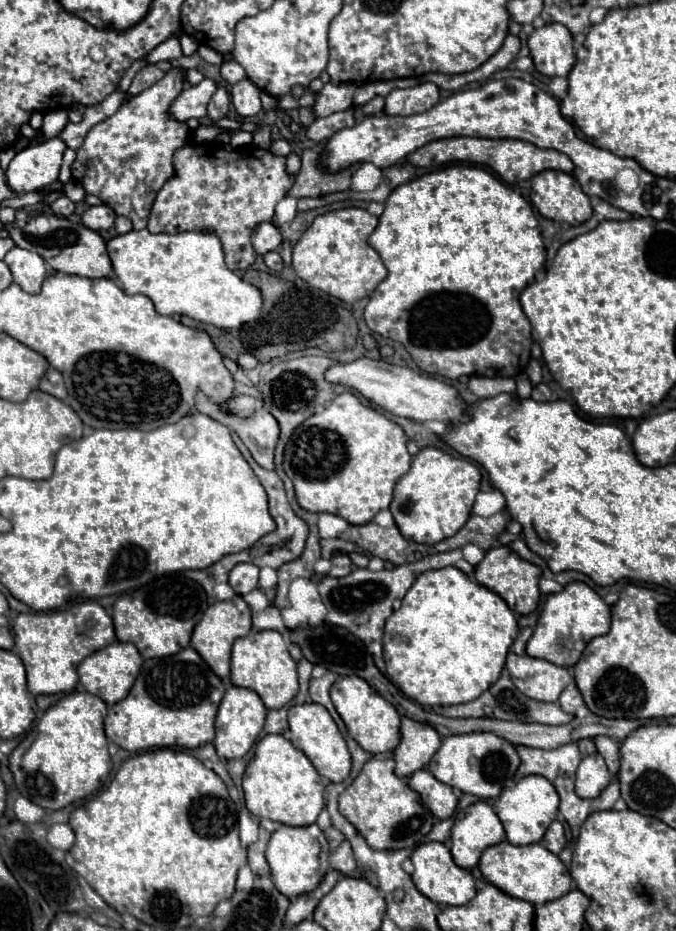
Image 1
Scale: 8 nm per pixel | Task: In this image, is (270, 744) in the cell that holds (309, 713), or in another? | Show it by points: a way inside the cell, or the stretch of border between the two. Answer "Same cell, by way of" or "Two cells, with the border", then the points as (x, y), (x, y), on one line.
Two cells, with the border (289, 737), (291, 743), (305, 753), (313, 767), (317, 769), (317, 773), (327, 783)

